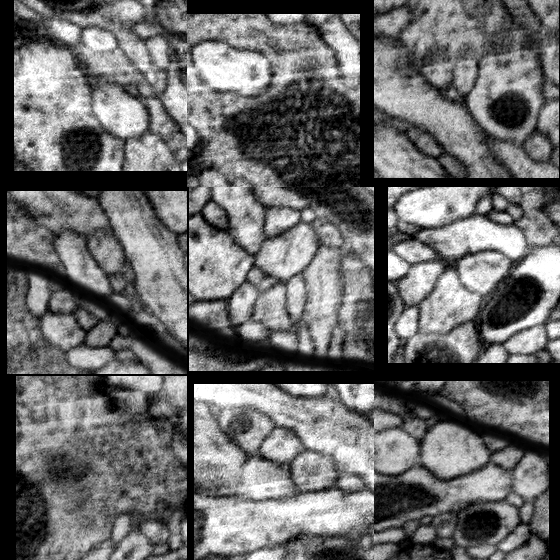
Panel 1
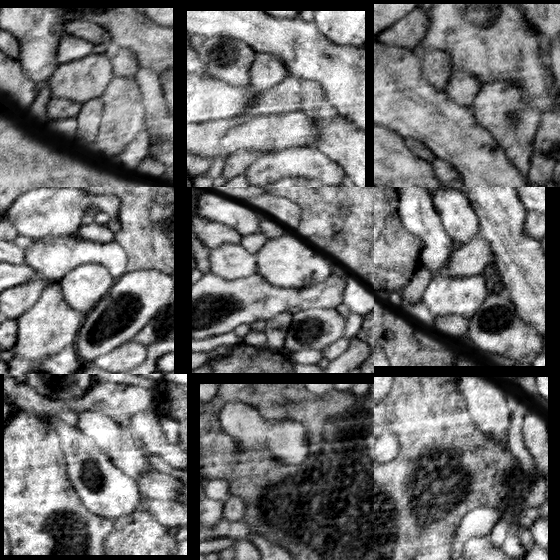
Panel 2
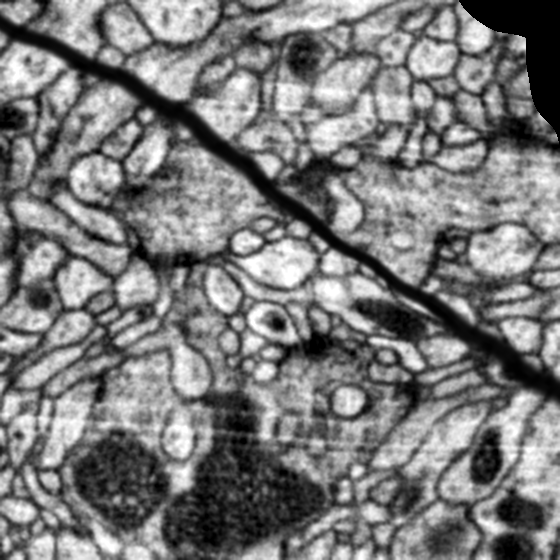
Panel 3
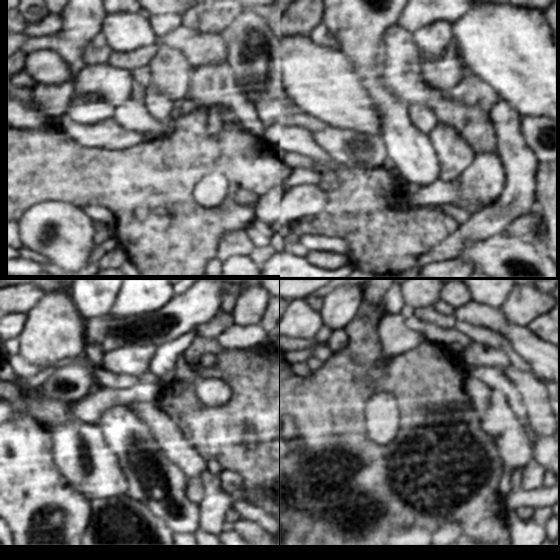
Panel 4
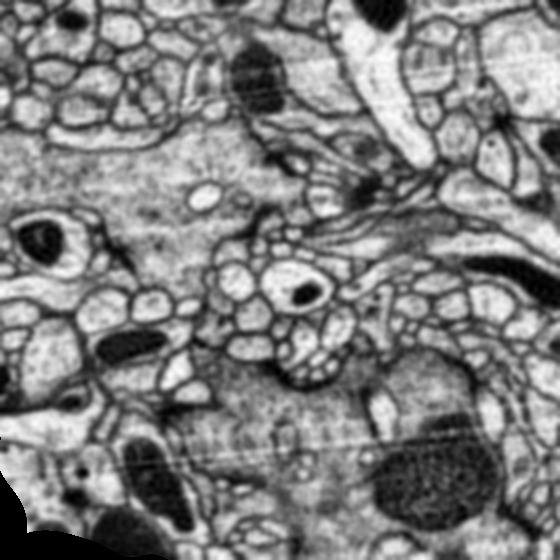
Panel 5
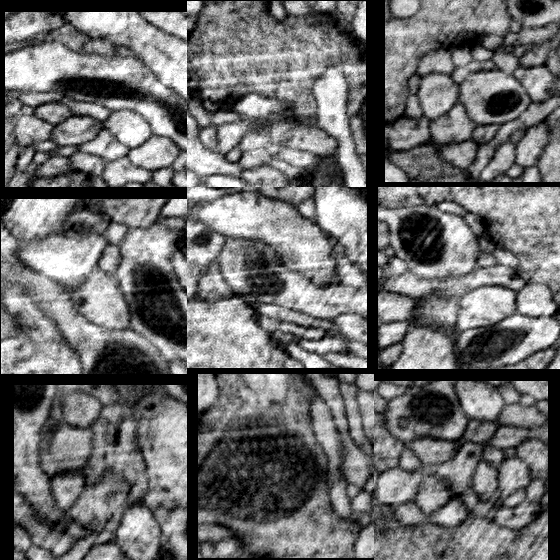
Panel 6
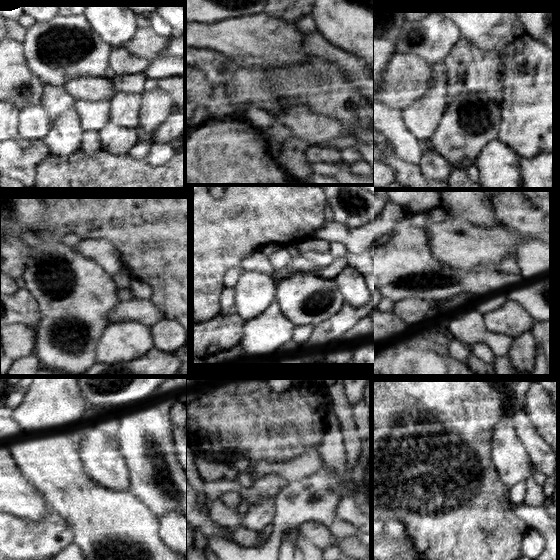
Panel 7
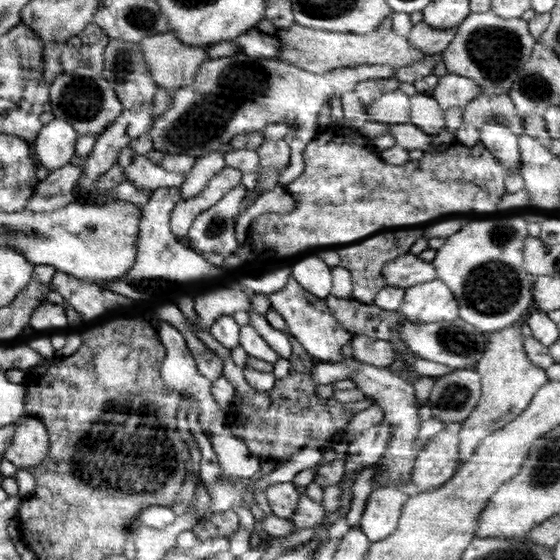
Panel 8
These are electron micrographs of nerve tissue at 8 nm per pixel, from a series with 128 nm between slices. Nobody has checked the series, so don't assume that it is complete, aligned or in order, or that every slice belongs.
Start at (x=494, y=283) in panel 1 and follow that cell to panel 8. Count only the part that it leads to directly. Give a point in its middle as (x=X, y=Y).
(x=425, y=302)

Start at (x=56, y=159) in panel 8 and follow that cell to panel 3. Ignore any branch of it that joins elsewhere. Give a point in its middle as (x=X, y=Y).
(x=95, y=178)

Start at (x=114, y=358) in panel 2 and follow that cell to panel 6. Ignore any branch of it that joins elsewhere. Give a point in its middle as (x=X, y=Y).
(x=139, y=212)

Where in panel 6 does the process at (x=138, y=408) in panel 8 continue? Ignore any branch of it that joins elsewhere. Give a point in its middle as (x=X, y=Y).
(x=238, y=49)

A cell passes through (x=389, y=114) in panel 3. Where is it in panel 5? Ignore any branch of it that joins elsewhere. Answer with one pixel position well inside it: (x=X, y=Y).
(x=169, y=74)

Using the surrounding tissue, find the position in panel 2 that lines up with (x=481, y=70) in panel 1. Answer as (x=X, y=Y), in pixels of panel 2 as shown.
(x=485, y=78)

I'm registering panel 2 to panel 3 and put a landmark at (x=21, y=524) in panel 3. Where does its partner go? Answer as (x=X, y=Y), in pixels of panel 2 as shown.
(x=537, y=520)

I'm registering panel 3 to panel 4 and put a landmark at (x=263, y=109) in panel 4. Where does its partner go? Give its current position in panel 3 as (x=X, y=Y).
(x=292, y=131)

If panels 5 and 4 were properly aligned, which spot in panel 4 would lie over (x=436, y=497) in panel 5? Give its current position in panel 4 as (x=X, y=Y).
(x=434, y=482)

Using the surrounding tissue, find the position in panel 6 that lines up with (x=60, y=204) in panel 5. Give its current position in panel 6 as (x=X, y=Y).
(x=438, y=199)

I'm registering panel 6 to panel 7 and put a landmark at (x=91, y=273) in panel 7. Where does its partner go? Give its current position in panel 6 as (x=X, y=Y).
(x=463, y=240)

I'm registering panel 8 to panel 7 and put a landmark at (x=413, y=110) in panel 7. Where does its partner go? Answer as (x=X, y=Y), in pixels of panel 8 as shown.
(x=143, y=95)

